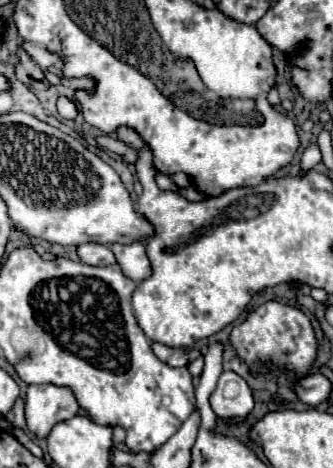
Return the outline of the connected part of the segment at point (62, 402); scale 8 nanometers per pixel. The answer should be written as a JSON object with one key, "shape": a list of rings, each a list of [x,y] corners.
{"shape":[[[53,383],[29,385],[25,397],[25,419],[27,427],[37,437],[47,437],[47,431],[63,419],[75,417],[79,403],[69,387],[59,387]]]}

